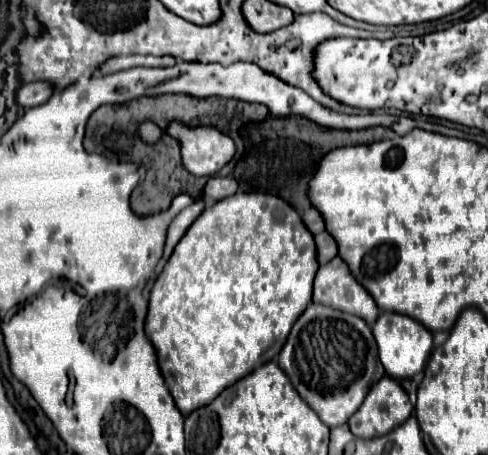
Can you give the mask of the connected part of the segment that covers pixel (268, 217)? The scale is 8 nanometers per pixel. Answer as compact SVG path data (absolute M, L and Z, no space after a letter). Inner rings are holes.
M237 192L203 210L157 276L145 322L147 336L157 350L161 374L183 414L209 404L223 388L255 370L255 366L279 356L293 324L311 302L319 264L327 264L337 252L337 240L327 228L319 234L311 234L297 210L273 194Z

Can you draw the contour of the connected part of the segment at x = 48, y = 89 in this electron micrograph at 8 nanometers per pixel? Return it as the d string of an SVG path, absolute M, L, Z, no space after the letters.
M45 80L29 82L29 84L23 84L23 86L17 90L17 102L19 102L23 108L39 106L39 104L45 104L45 102L51 98L53 92L55 92L55 88L51 86L51 82L45 82Z

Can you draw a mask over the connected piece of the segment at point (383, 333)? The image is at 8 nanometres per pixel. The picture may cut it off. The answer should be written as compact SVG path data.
M385 310L379 314L377 324L373 326L373 334L379 346L379 360L391 378L413 378L425 368L433 350L433 332L429 332L421 322L413 320L411 316Z

